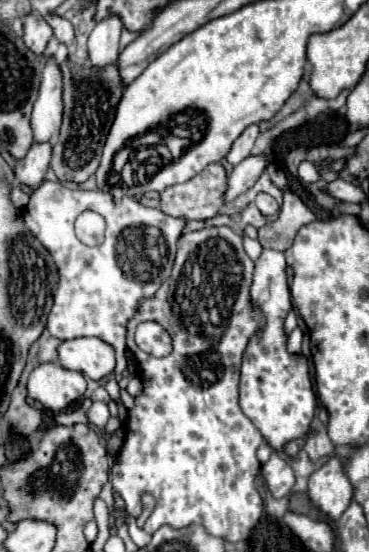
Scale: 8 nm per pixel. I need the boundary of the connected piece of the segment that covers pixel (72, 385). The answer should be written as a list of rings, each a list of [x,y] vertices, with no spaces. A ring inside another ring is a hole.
[[[56,363],[36,367],[28,377],[28,395],[48,411],[60,413],[86,391],[86,379],[78,371],[62,369]]]

